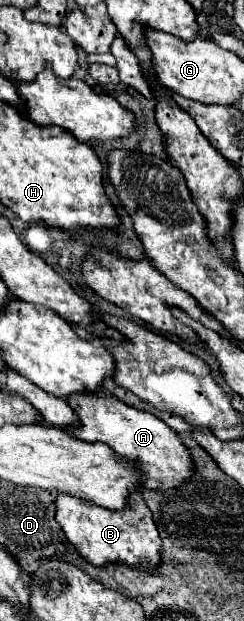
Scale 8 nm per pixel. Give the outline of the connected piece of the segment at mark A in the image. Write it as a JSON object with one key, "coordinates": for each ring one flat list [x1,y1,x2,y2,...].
{"coordinates":[[104,391,94,395,76,393,68,397,68,403,76,411,80,419,80,427,70,427,66,431,88,443,96,443,96,441,106,443,118,455,134,461,148,475,148,481,144,483,146,489,168,491,170,487,180,487,180,483,184,483,184,479,192,475,192,455,188,455,184,441,152,413,144,413,134,407,128,407,126,403,118,401,114,395]]}

